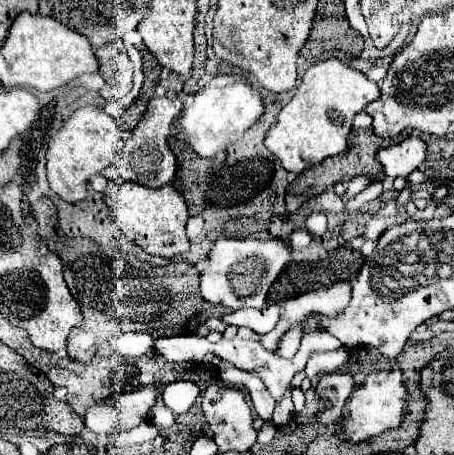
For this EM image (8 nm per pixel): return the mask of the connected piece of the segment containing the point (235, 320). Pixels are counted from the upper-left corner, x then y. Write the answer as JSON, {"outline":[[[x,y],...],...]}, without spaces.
{"outline":[[[273,303],[273,305],[267,305],[263,309],[239,309],[231,315],[221,317],[221,321],[225,325],[249,327],[251,331],[261,335],[261,333],[269,333],[271,329],[275,329],[279,315],[281,315],[281,307]]]}

